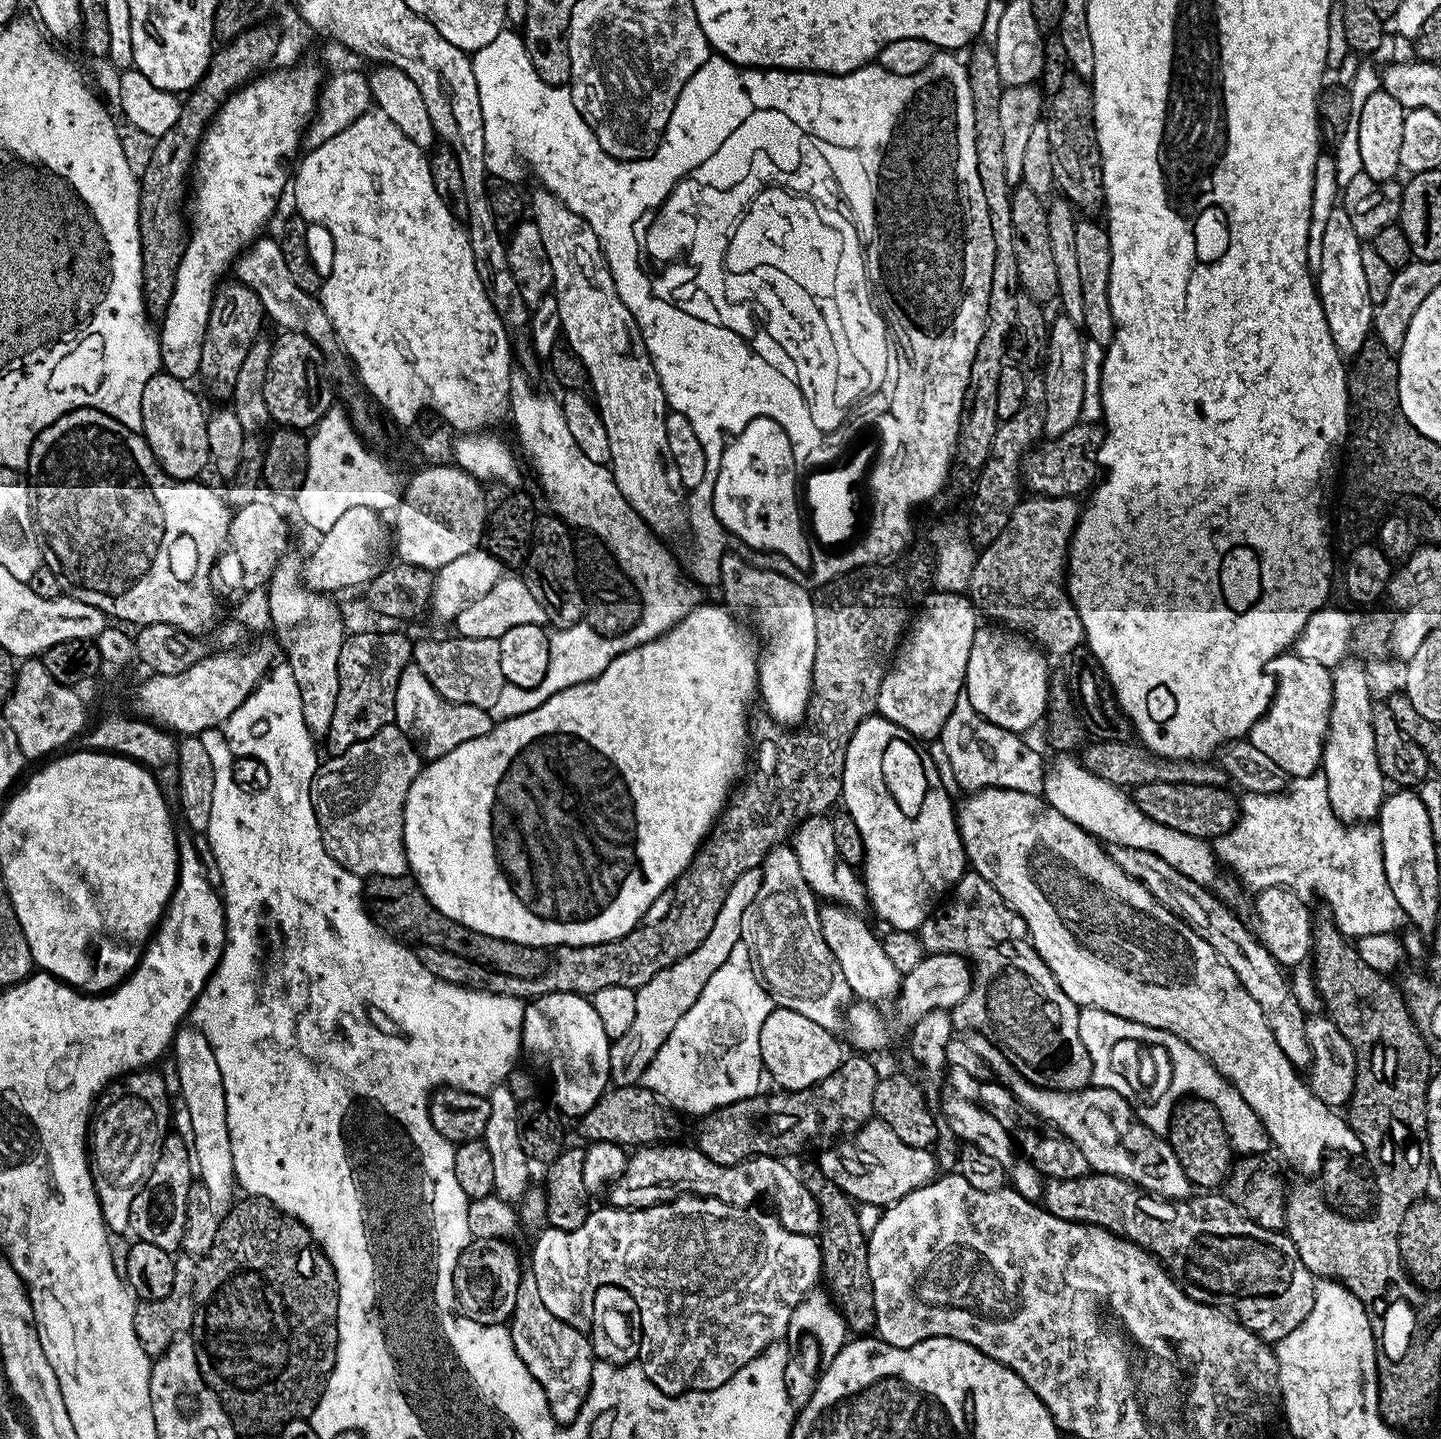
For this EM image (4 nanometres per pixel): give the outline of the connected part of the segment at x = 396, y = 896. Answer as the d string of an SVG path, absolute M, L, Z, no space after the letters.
M411 875L369 876L363 881L362 895L372 921L393 940L409 946L425 944L445 948L450 950L450 954L458 954L458 958L470 958L470 962L486 966L486 970L510 974L510 978L534 978L548 968L550 956L545 949L510 942L506 938L494 938L494 934L482 934L478 930L470 930L470 926L462 926L462 922L454 922L454 918L446 918L446 914L442 914L442 910L426 898Z

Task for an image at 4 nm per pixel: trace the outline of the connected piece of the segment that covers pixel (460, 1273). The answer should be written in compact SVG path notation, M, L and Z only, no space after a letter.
M502 1238L475 1239L456 1270L456 1288L464 1310L486 1325L507 1323L517 1302L522 1269L517 1252L508 1243Z

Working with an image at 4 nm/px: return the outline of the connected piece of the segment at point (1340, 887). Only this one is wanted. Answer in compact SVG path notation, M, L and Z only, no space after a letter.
M1323 774L1301 776L1291 781L1290 787L1281 793L1258 793L1249 795L1240 805L1240 816L1226 834L1216 837L1214 851L1252 887L1290 888L1293 892L1309 894L1317 892L1328 903L1330 918L1338 930L1349 938L1370 934L1396 934L1409 923L1406 914L1398 906L1390 890L1384 869L1383 846L1380 831L1372 822L1349 826L1338 819L1330 806L1328 783Z

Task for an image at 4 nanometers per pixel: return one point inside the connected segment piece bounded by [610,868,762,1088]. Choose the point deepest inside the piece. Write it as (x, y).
(660, 1003)

